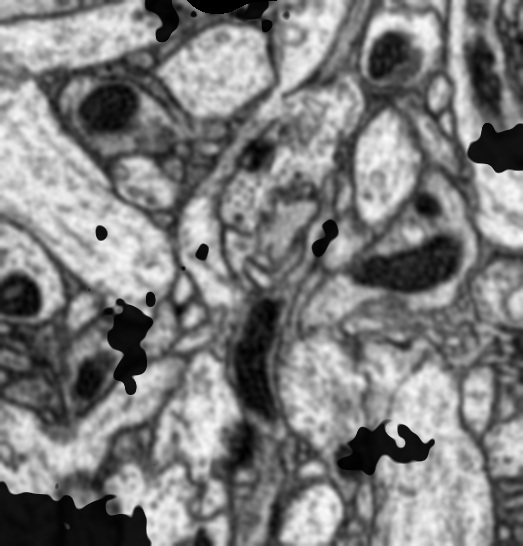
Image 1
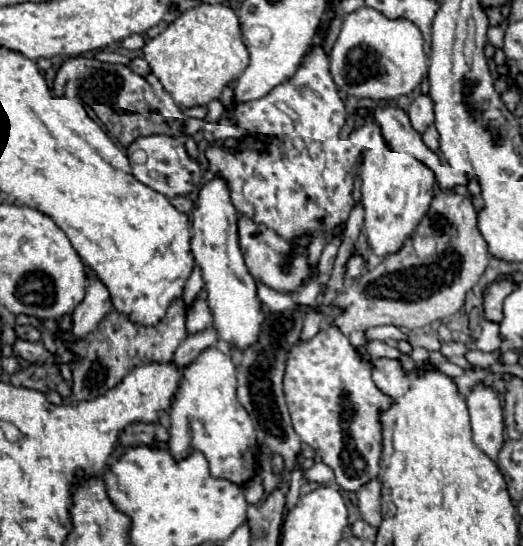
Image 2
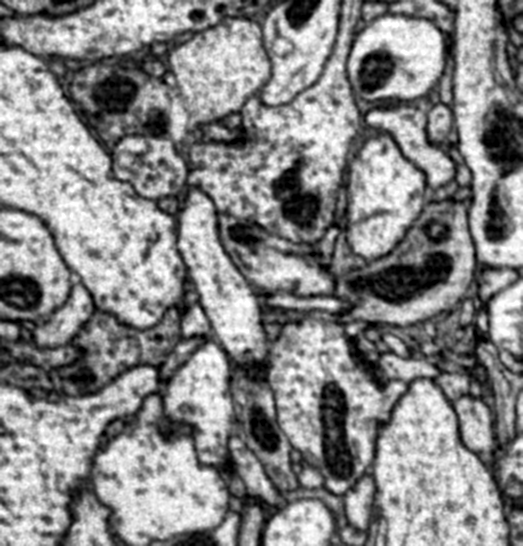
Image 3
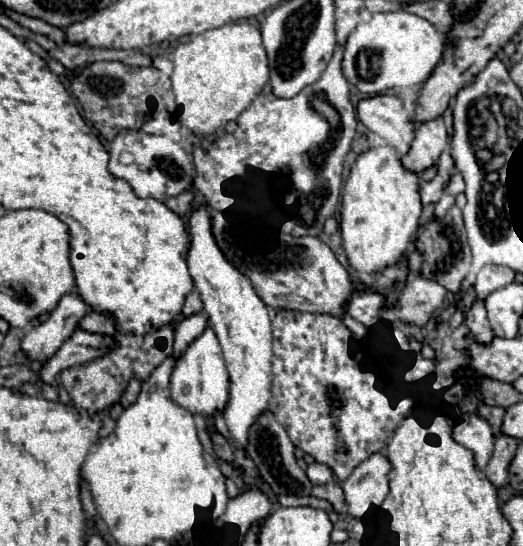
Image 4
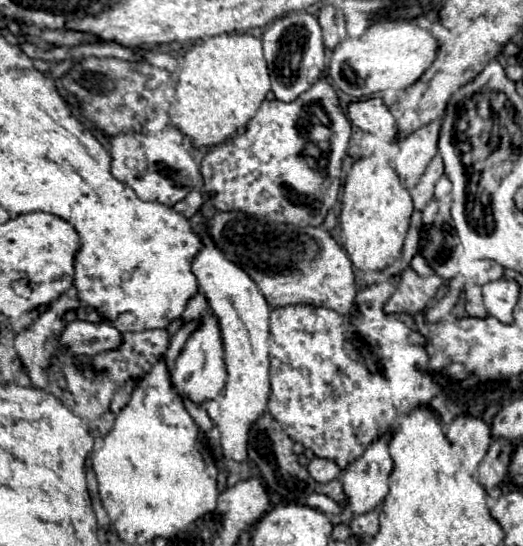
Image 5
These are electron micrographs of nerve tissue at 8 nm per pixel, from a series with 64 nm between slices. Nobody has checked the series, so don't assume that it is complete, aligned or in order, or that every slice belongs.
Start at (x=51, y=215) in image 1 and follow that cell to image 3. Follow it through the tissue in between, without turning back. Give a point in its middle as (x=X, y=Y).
(x=8, y=125)

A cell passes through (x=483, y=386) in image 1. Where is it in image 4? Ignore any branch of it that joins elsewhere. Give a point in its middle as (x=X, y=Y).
(x=471, y=431)

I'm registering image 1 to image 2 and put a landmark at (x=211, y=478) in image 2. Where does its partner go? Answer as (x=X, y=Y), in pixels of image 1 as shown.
(x=190, y=480)

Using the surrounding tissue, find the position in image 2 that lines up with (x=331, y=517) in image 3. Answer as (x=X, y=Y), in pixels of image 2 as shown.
(x=345, y=507)

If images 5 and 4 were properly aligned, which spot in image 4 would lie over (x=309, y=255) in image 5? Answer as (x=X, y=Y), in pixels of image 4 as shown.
(x=306, y=262)

